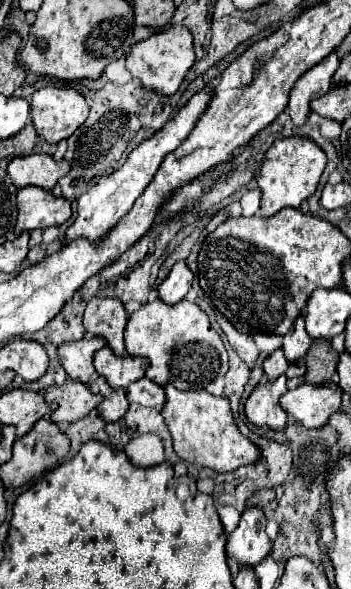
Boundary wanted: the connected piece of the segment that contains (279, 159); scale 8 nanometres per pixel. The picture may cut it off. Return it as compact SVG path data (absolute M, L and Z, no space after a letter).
M304 138L276 140L276 144L272 144L272 148L266 152L266 160L256 176L256 182L262 190L260 216L270 218L286 206L300 208L300 204L316 192L324 168L326 168L326 156L312 140L304 140Z

